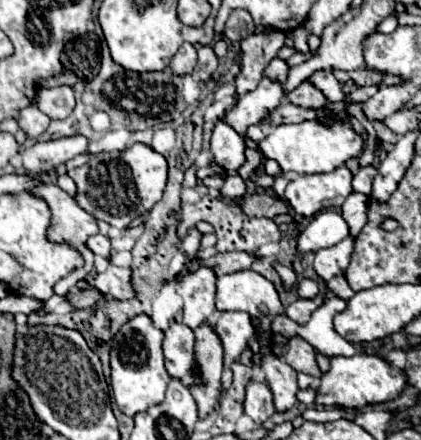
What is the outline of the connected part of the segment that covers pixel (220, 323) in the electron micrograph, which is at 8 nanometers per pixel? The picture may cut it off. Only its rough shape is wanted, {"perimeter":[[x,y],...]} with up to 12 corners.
{"perimeter":[[218,312],[212,328],[224,348],[221,382],[232,382],[240,358],[254,328],[246,312]]}

